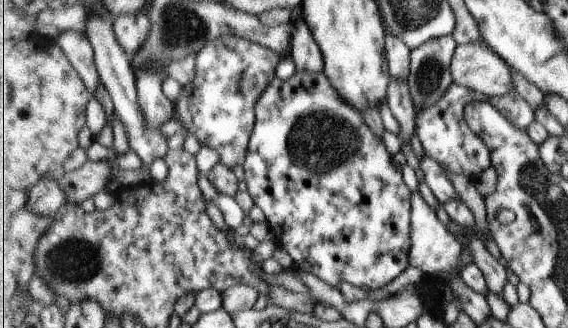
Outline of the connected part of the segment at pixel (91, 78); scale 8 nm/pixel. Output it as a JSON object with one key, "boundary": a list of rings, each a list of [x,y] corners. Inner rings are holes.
{"boundary":[[[65,30],[61,32],[57,41],[95,96],[95,92],[99,88],[100,76],[94,48],[86,33],[79,32],[79,30]]]}

